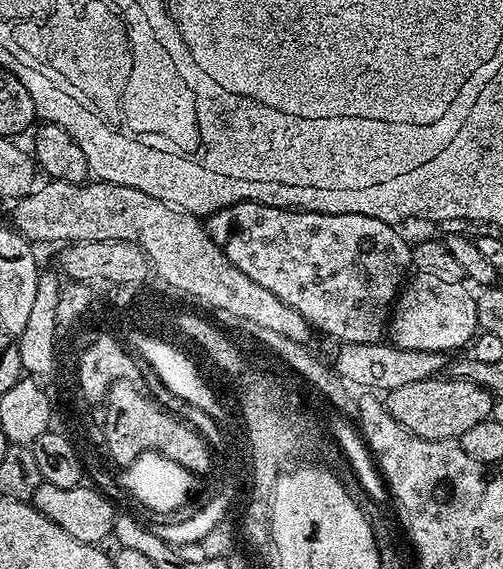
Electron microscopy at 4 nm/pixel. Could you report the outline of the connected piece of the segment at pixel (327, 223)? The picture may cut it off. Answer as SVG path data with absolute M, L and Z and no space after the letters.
M235 203L233 207L224 207L214 215L207 216L206 226L208 232L212 234L212 240L223 249L226 257L250 281L258 281L262 289L270 289L274 297L281 299L290 309L294 309L308 322L309 328L325 331L328 335L340 339L341 344L345 343L378 343L385 338L386 328L390 318L390 312L402 290L402 284L410 271L412 261L412 247L402 236L399 235L397 228L390 223L383 223L374 217L362 217L354 213L345 215L331 215L330 213L314 213L313 211L298 211L290 207L271 207L265 203Z

